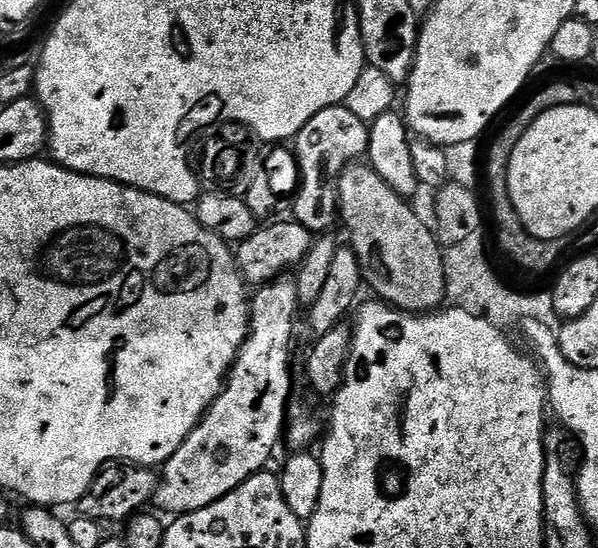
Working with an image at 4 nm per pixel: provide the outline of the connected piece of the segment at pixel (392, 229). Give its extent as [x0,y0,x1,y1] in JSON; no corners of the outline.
[338,163,448,314]

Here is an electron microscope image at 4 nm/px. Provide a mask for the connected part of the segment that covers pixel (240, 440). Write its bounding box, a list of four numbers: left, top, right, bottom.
[154,278,301,517]

